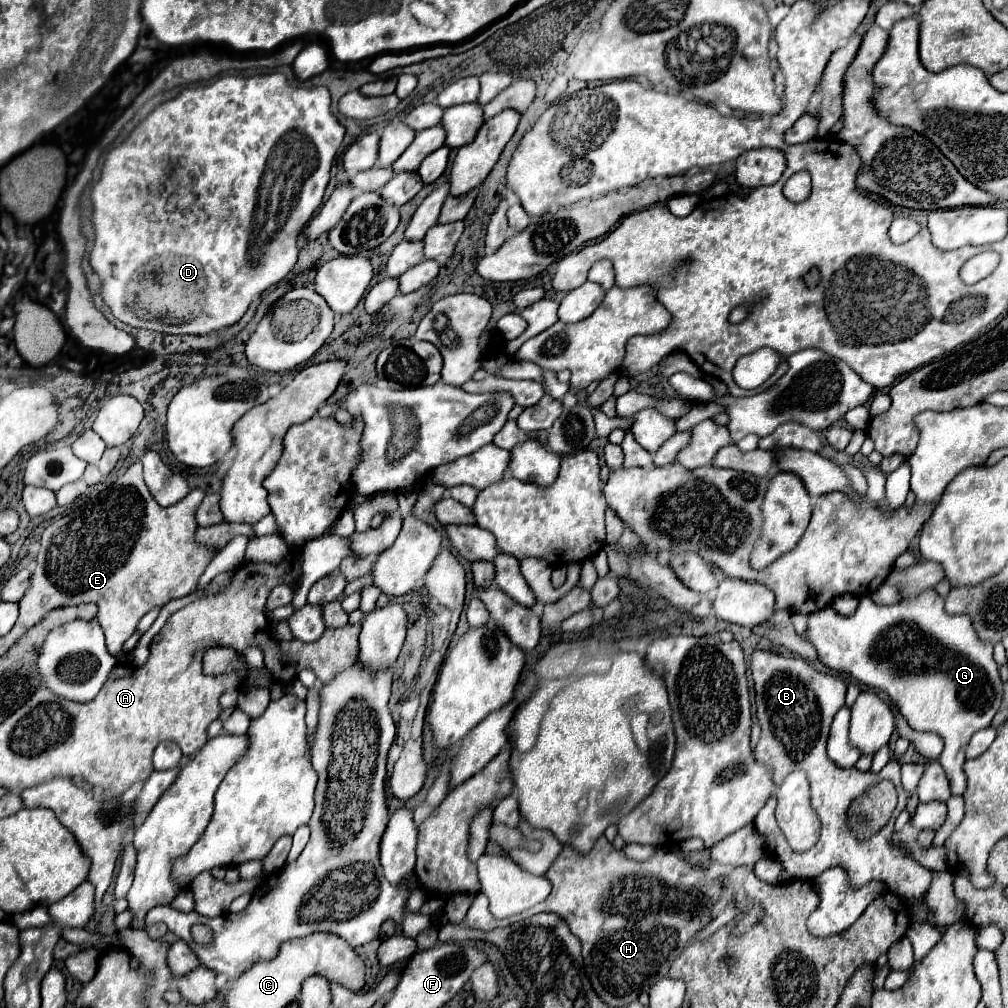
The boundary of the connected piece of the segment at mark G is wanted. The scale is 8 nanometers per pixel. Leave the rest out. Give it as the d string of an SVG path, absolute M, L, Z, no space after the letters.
M934 589L924 591L916 599L894 605L878 605L870 597L862 597L856 613L850 617L836 613L832 607L810 613L806 641L818 649L820 661L826 667L846 671L860 683L886 691L914 731L940 735L946 747L938 761L948 775L952 795L964 795L964 749L976 731L990 725L1002 701L1002 681L998 665L992 659L992 643L980 643L968 615L948 615L944 611L944 599Z

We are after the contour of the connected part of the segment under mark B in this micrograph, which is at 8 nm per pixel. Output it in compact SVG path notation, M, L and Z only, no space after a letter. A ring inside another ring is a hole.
M760 649L752 653L750 671L756 689L756 707L758 707L756 715L762 727L762 735L754 753L756 761L772 769L774 785L780 785L784 777L794 769L804 769L808 779L812 781L812 807L816 807L822 821L822 833L818 843L804 853L792 851L774 819L776 797L772 795L754 821L756 829L768 837L768 853L778 861L782 861L784 869L794 879L812 881L816 875L820 875L830 867L842 867L848 871L850 883L854 887L862 887L874 879L886 883L888 889L892 889L908 903L922 897L930 889L932 871L920 867L918 863L912 863L908 855L900 851L892 851L892 847L888 847L888 835L892 835L894 831L894 821L900 815L900 811L906 809L906 801L908 801L908 795L900 783L900 763L896 759L890 759L888 765L878 775L874 775L868 771L862 773L854 767L846 771L836 763L832 763L826 753L830 723L838 713L838 709L844 707L844 697L846 697L844 681L840 677L816 671L802 657L782 657L778 653L760 651ZM882 779L890 779L896 785L898 805L890 821L876 835L872 835L866 841L860 841L848 827L848 817L846 817L848 807L852 805L854 797L864 795L872 785L876 785Z

